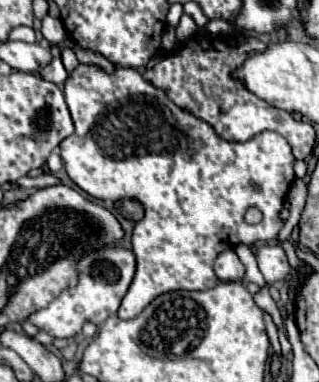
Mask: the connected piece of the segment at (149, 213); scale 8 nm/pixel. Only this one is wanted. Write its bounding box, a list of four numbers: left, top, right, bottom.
[59,64,295,318]

